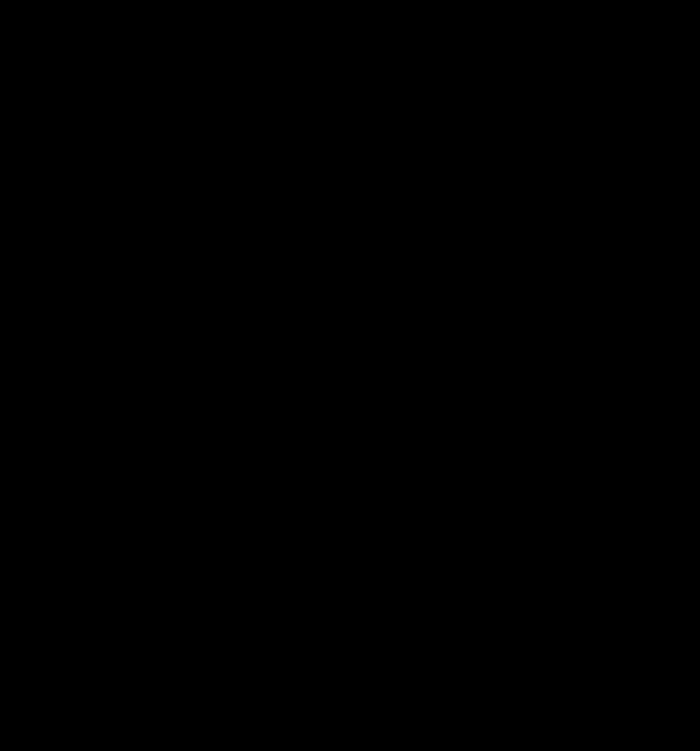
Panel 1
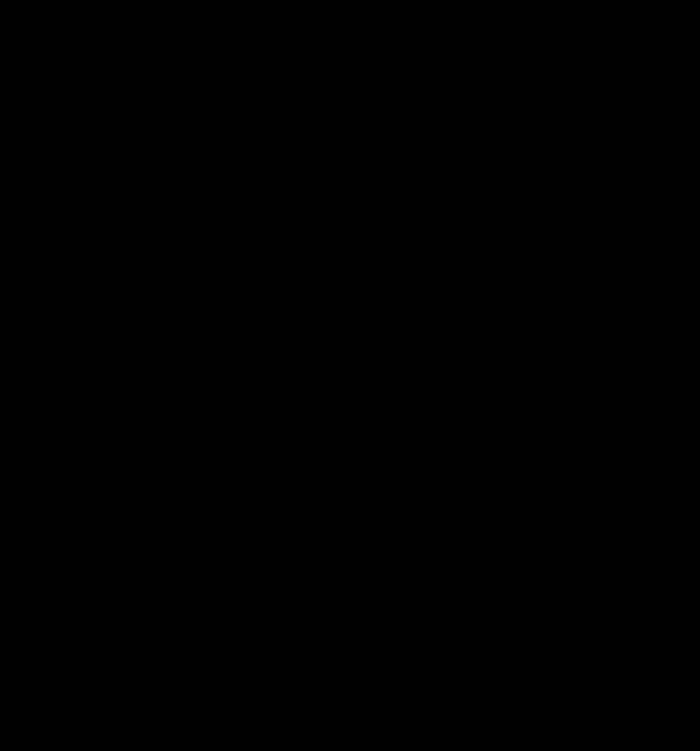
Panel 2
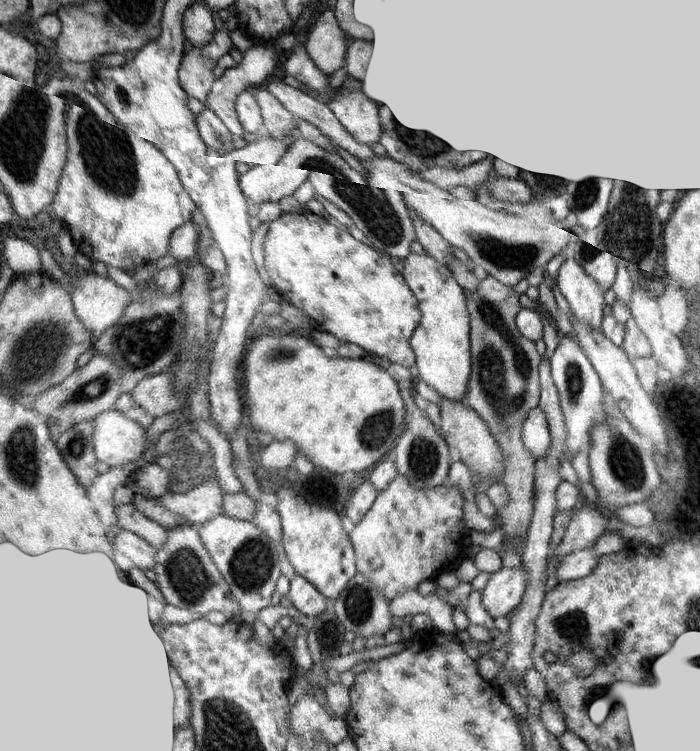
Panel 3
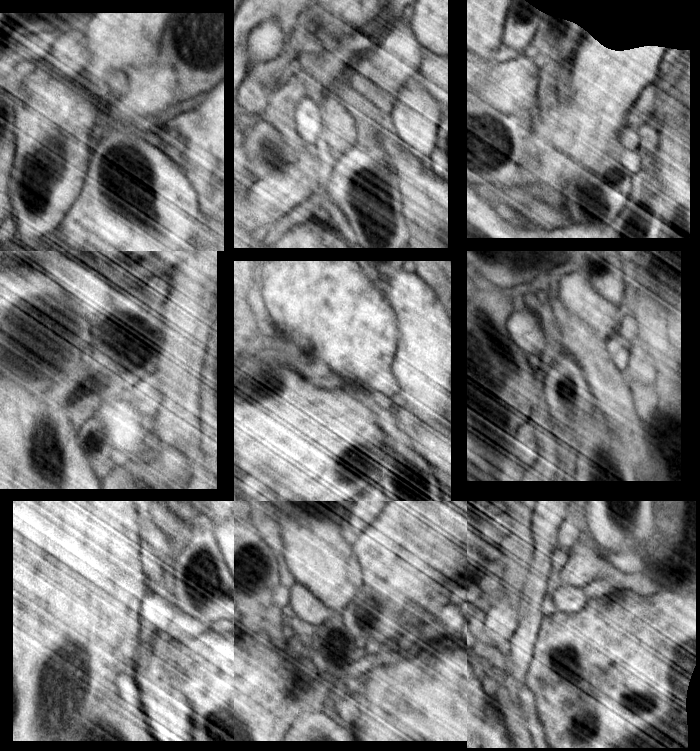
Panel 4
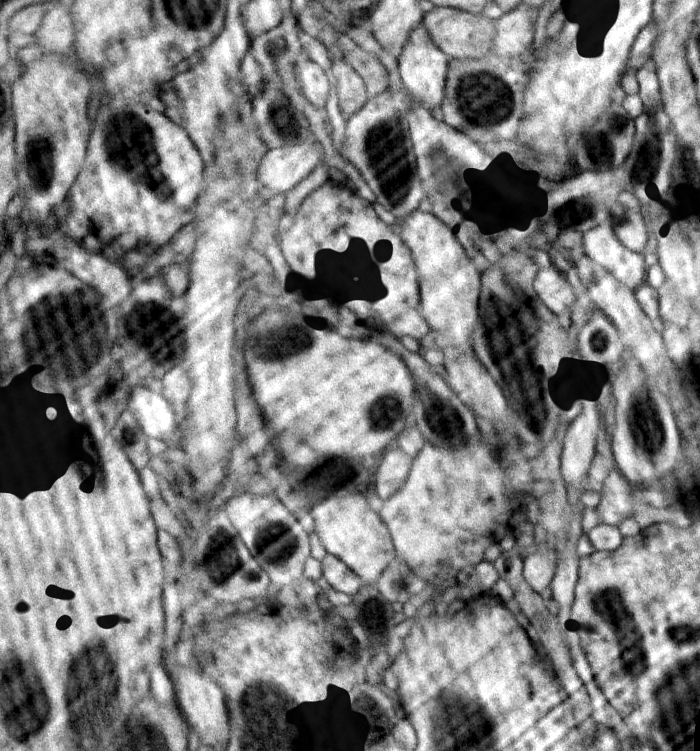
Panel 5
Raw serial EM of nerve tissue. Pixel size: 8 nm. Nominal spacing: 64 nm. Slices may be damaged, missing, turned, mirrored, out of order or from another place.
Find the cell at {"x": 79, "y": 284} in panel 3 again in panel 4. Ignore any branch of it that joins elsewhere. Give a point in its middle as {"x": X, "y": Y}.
{"x": 94, "y": 294}

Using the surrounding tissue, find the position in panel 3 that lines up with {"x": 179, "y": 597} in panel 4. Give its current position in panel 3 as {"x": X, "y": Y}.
{"x": 165, "y": 591}

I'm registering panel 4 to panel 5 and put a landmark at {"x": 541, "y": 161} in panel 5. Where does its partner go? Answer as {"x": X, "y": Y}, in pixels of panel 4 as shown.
{"x": 534, "y": 208}

